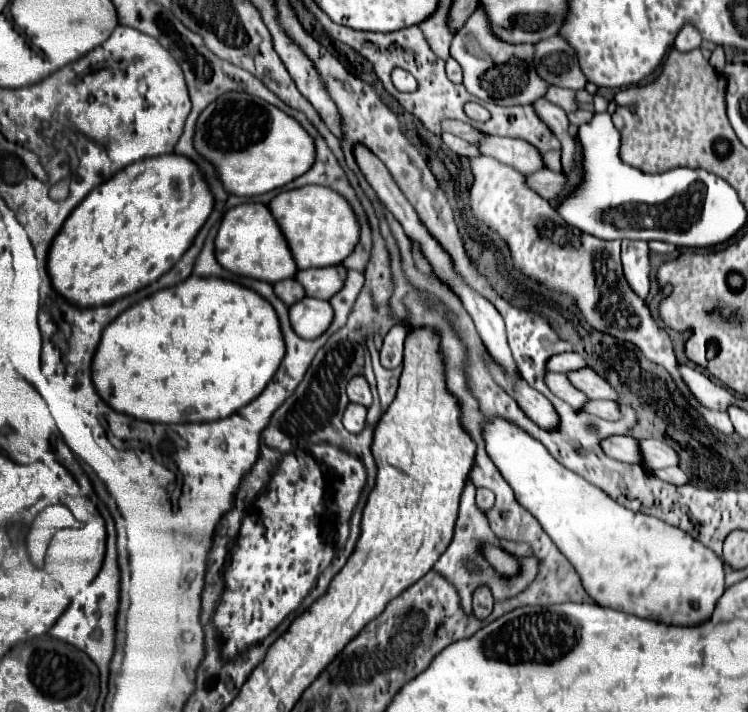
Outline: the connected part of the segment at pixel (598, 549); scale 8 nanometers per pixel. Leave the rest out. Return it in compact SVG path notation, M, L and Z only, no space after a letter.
M492 417L482 425L482 437L488 457L512 487L516 501L538 519L556 547L568 557L568 561L578 571L584 589L598 605L678 627L694 627L710 619L726 587L724 563L708 547L678 527L670 527L656 517L634 513L622 507L602 489L594 487L578 473L558 463L538 439L522 431L522 427L518 427L514 421Z

